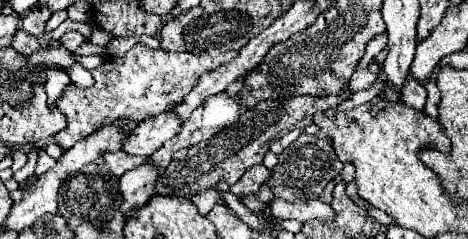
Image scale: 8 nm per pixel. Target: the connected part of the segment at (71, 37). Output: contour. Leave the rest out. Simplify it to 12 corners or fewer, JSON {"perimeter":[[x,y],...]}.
{"perimeter":[[67,32],[61,42],[69,52],[83,44],[79,32]]}

